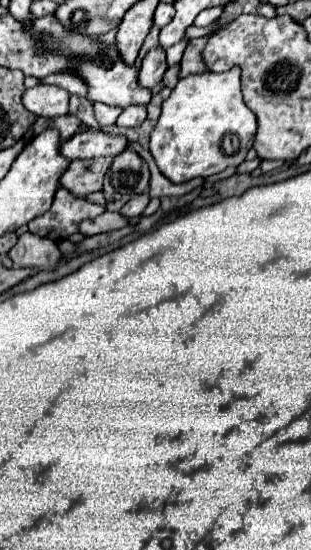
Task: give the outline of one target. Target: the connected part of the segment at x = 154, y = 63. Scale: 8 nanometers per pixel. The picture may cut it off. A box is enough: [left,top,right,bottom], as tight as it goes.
[139,46,167,88]

